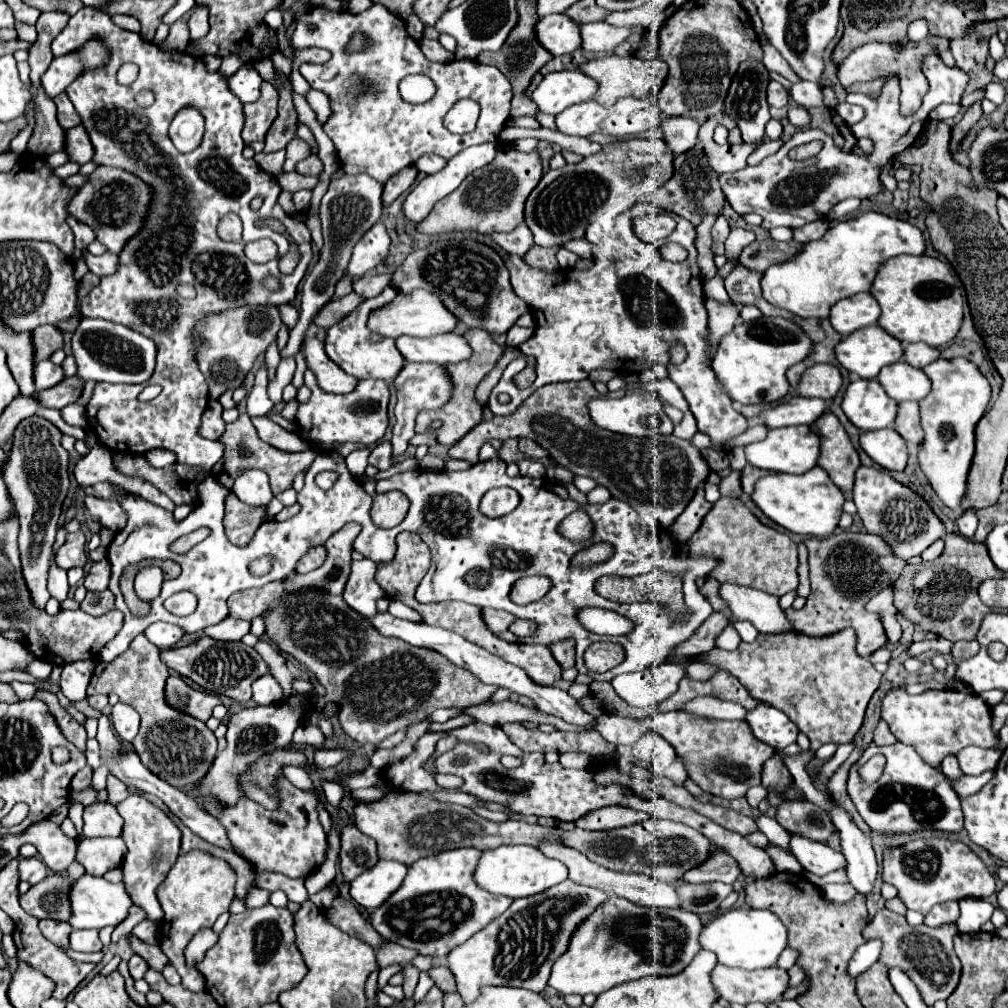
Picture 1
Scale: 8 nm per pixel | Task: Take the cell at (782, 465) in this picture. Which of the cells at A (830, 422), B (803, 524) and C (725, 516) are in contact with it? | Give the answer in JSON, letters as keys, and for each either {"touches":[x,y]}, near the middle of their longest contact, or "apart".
{"A":{"touches":[819,443]},"B":{"touches":[802,473]},"C":"apart"}

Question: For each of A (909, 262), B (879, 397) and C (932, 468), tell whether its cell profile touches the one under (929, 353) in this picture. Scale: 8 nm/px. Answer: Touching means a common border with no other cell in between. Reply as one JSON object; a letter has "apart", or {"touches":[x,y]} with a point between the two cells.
{"A":{"touches":[924,343]},"B":"apart","C":{"touches":[932,361]}}

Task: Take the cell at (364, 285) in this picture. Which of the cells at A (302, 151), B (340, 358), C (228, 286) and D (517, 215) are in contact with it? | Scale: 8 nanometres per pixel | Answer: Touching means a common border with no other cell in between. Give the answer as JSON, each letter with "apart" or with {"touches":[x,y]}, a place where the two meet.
{"A":"apart","B":{"touches":[377,294]},"C":"apart","D":"apart"}

